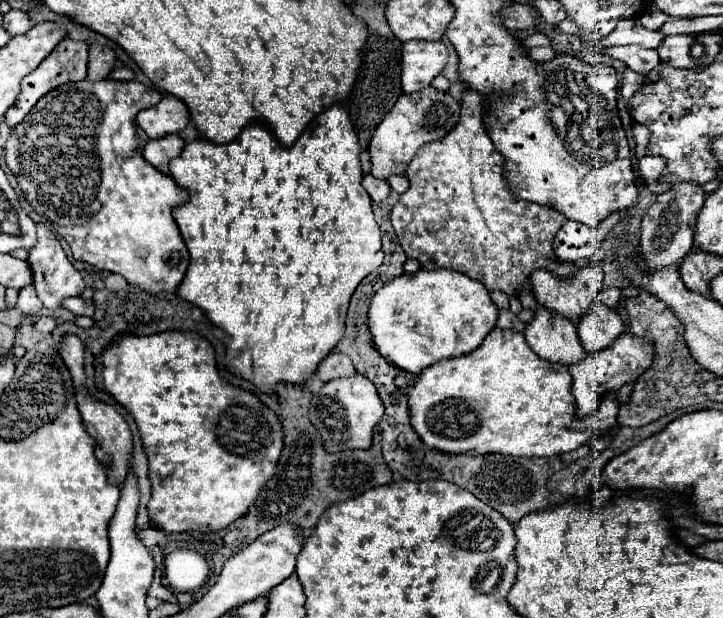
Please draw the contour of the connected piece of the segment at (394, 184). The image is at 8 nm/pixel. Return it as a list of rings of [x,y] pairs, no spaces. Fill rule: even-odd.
[[[401,174],[389,176],[387,182],[389,182],[389,186],[391,186],[395,192],[399,192],[399,194],[403,194],[403,192],[409,188],[409,180],[407,180],[405,176],[401,176]]]

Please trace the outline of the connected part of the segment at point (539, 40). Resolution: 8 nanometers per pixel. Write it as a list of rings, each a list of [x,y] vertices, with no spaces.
[[[539,32],[529,34],[529,36],[523,40],[523,46],[525,46],[525,48],[533,48],[533,46],[549,46],[549,44],[551,44],[549,38],[547,38],[545,34],[539,34]]]

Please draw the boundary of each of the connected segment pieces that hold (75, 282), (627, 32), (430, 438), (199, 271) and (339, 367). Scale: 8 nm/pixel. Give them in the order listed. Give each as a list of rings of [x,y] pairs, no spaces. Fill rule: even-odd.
[[[37,222],[37,244],[29,250],[29,258],[27,258],[31,270],[33,270],[33,286],[37,290],[39,300],[43,302],[45,308],[49,310],[59,310],[65,298],[71,296],[81,296],[85,290],[85,280],[81,276],[79,270],[75,270],[75,266],[69,262],[65,250],[61,248],[57,236],[41,222]]]
[[[639,18],[623,20],[617,24],[617,28],[599,43],[600,47],[609,46],[643,46],[643,48],[657,48],[665,36],[659,32],[649,32],[641,26]]]
[[[495,328],[479,348],[469,354],[447,358],[431,364],[421,372],[409,388],[411,424],[421,440],[435,450],[449,454],[509,454],[509,456],[555,456],[571,452],[595,436],[607,436],[617,422],[617,392],[607,392],[601,398],[599,410],[577,418],[575,398],[571,394],[573,378],[563,364],[539,358],[525,342],[525,336],[515,330]]]
[[[333,104],[325,112],[315,116],[315,120],[305,128],[305,132],[289,148],[285,148],[265,124],[257,122],[257,124],[245,126],[243,132],[239,134],[239,138],[235,138],[229,144],[215,144],[205,138],[195,138],[185,144],[181,156],[177,156],[169,162],[169,170],[171,170],[171,176],[175,178],[175,182],[179,186],[185,186],[191,194],[187,204],[173,210],[175,222],[183,234],[183,240],[185,240],[189,254],[191,254],[191,264],[187,268],[187,274],[185,274],[181,286],[177,288],[177,296],[191,302],[193,306],[199,306],[215,326],[223,328],[231,336],[227,342],[225,366],[231,372],[243,376],[245,380],[251,380],[263,392],[275,392],[277,382],[303,384],[311,378],[317,364],[343,338],[345,316],[347,316],[351,294],[355,292],[359,282],[369,272],[377,270],[383,262],[379,224],[375,222],[375,216],[373,216],[371,198],[369,198],[367,190],[361,186],[363,170],[359,164],[359,154],[361,154],[361,146],[359,146],[359,138],[355,134],[355,128],[351,124],[349,112],[341,104]]]
[[[333,350],[333,352],[319,364],[319,368],[317,368],[315,374],[317,374],[323,382],[327,382],[327,380],[333,380],[333,378],[351,376],[353,372],[355,372],[355,368],[353,368],[351,360],[349,360],[345,354]]]

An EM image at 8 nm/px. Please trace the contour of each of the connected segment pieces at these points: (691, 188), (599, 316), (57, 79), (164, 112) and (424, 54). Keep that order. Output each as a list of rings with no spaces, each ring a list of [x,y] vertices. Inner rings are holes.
[[[677,182],[671,186],[671,190],[657,196],[657,200],[651,204],[647,214],[643,216],[643,224],[641,224],[643,266],[647,266],[649,270],[659,270],[671,264],[679,264],[683,260],[683,256],[693,246],[695,222],[697,222],[699,210],[703,208],[705,198],[707,198],[707,192],[697,182]]]
[[[593,302],[591,310],[577,320],[577,332],[583,348],[587,352],[599,352],[609,346],[621,332],[625,322],[615,308],[605,306],[603,302]]]
[[[65,38],[51,54],[47,60],[43,60],[43,64],[39,64],[37,70],[33,70],[31,74],[27,74],[27,78],[23,78],[23,86],[21,86],[21,94],[17,98],[17,102],[7,110],[5,120],[11,128],[15,128],[27,114],[29,110],[37,104],[37,100],[41,96],[45,96],[49,90],[67,84],[67,82],[79,82],[83,78],[87,78],[87,62],[89,62],[89,44],[81,42],[81,40],[71,40]]]
[[[163,96],[159,104],[137,114],[137,124],[149,138],[161,138],[183,130],[187,126],[187,116],[189,110],[179,98]]]
[[[411,40],[403,44],[401,64],[401,88],[403,92],[419,92],[429,86],[431,80],[441,74],[447,64],[447,48],[441,40],[425,42]]]

